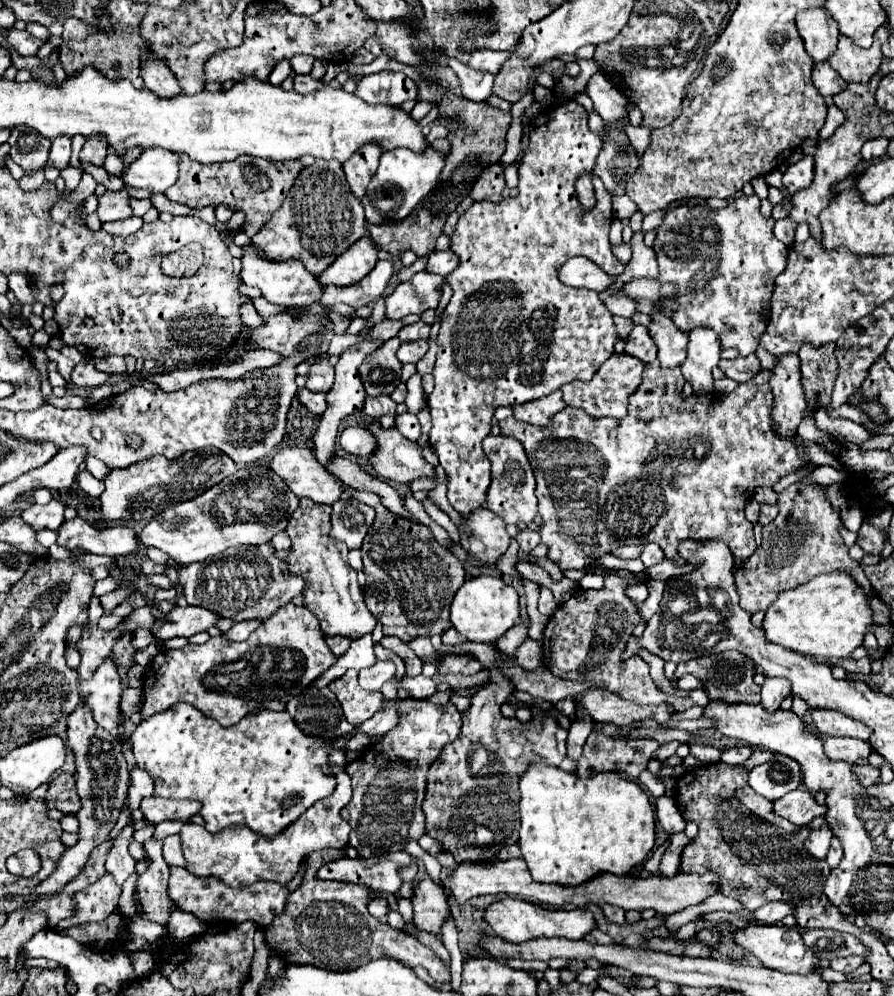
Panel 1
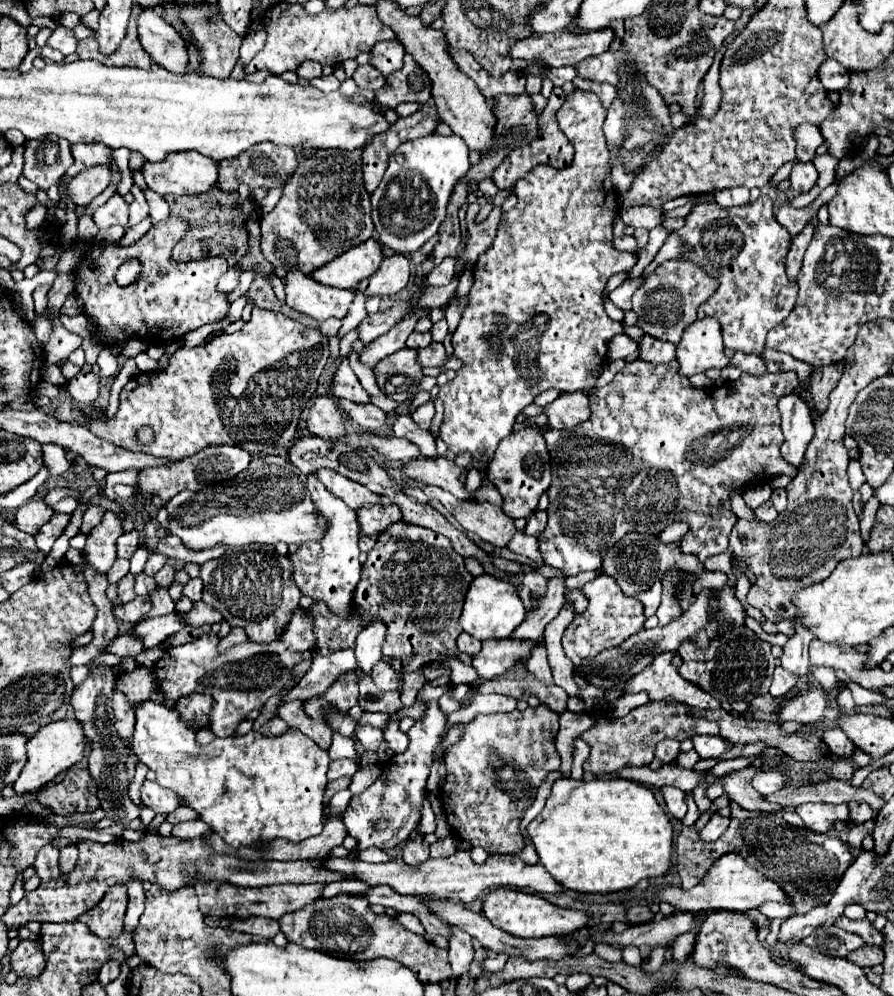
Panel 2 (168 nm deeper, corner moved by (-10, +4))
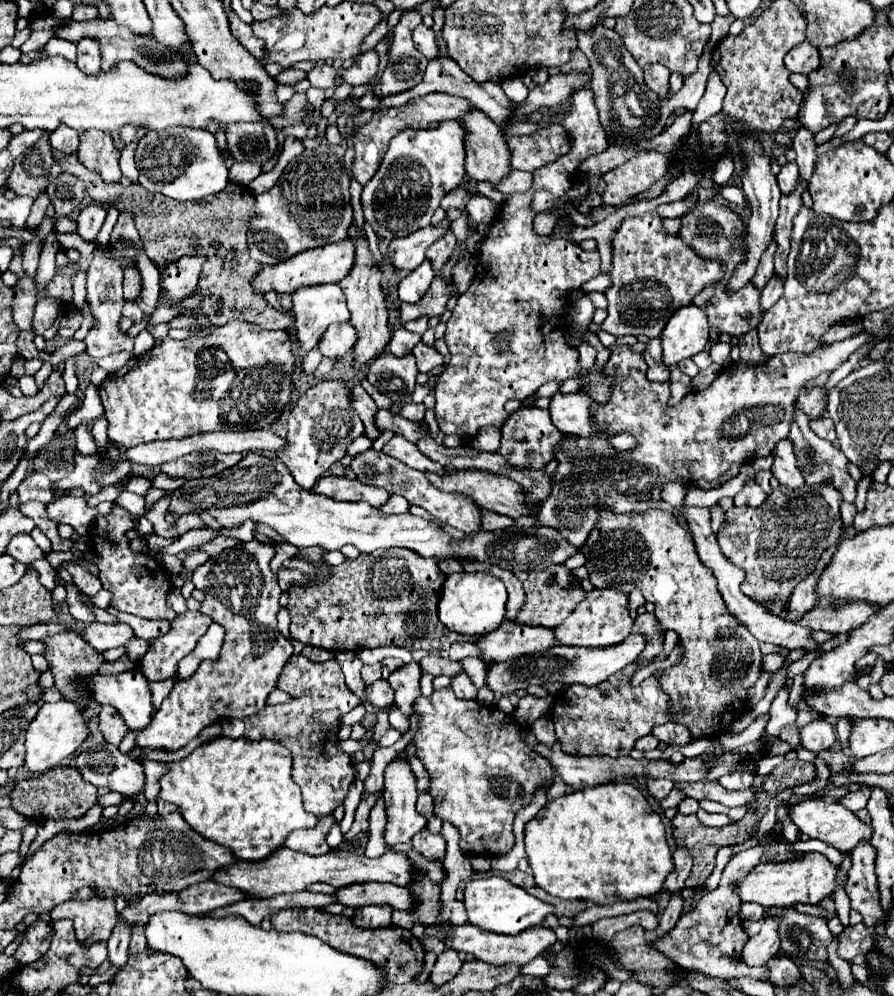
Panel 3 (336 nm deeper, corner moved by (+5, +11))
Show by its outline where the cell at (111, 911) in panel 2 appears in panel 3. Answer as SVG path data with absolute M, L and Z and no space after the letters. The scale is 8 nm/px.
M107 898L73 900L55 906L51 918L71 918L77 940L83 946L91 946L109 940L109 932L113 932L113 924L117 924L117 910L115 902Z

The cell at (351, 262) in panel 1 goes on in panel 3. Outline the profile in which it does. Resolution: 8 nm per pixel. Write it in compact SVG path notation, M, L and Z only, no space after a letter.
M343 240L341 244L325 244L325 248L315 248L313 252L301 252L301 256L293 256L293 260L285 260L285 264L275 264L273 268L261 268L253 278L253 290L257 294L293 294L297 288L317 286L317 284L337 284L341 282L355 260L355 246L351 240Z

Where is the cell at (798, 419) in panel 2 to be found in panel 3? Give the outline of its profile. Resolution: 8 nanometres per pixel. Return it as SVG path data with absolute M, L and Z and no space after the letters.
M779 440L775 446L775 462L773 462L773 476L779 480L781 486L789 488L789 490L797 490L803 488L805 480L801 476L801 470L797 468L797 460L795 460L795 452L793 452L793 444L789 444L791 440Z

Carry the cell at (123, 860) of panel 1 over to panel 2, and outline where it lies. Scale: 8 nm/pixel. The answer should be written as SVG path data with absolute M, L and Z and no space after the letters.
M132 879L132 883L124 883L128 889L128 911L126 911L126 919L124 925L134 931L138 925L138 917L144 911L144 889L142 883L136 883L136 879Z

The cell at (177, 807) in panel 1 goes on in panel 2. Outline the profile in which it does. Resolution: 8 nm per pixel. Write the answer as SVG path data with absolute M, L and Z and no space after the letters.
M144 781L142 785L142 805L150 807L154 813L172 813L178 807L184 805L184 799L180 799L176 793L160 787L158 783Z

